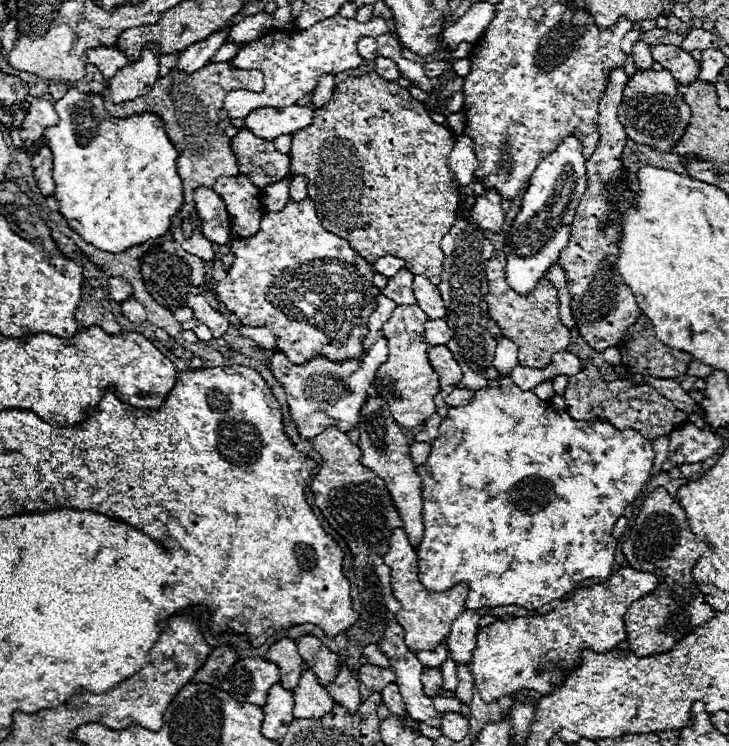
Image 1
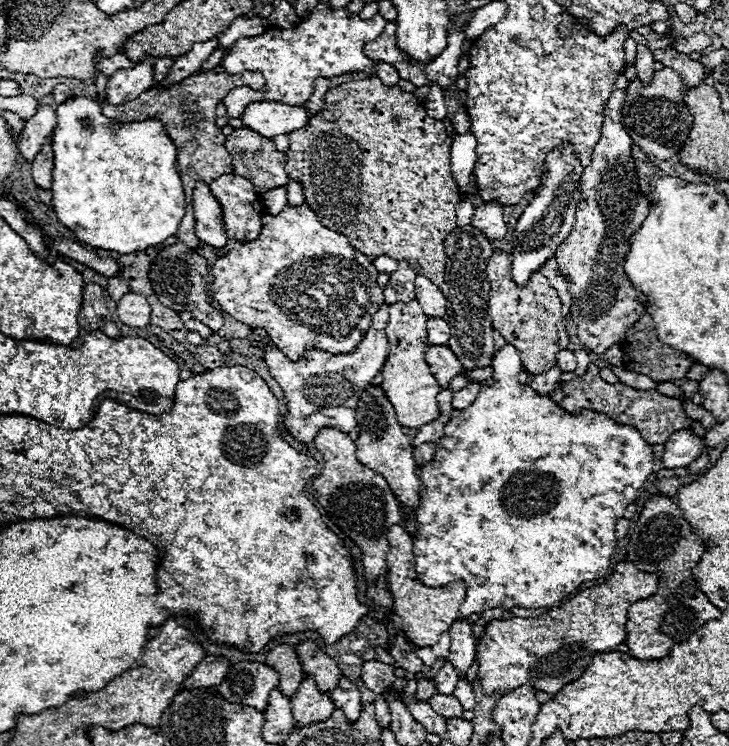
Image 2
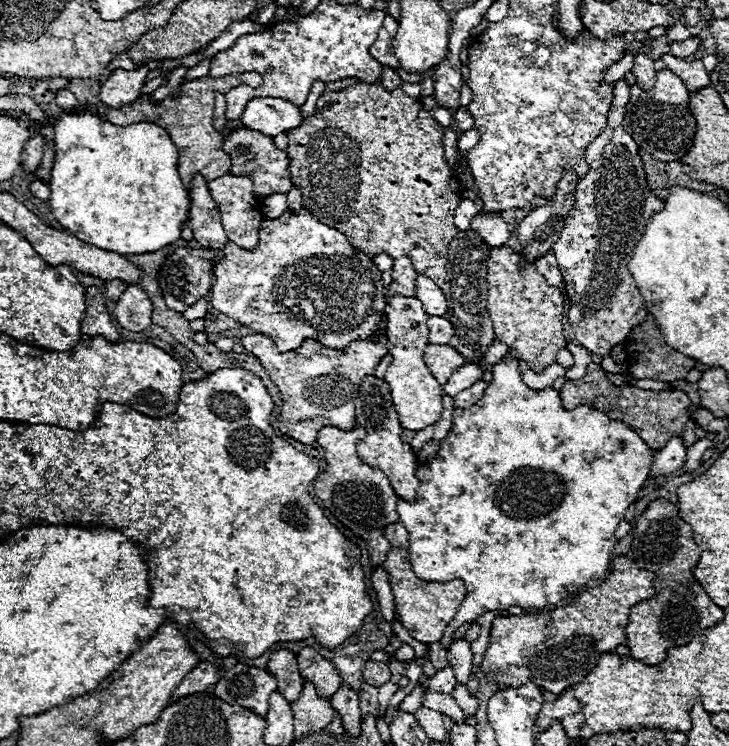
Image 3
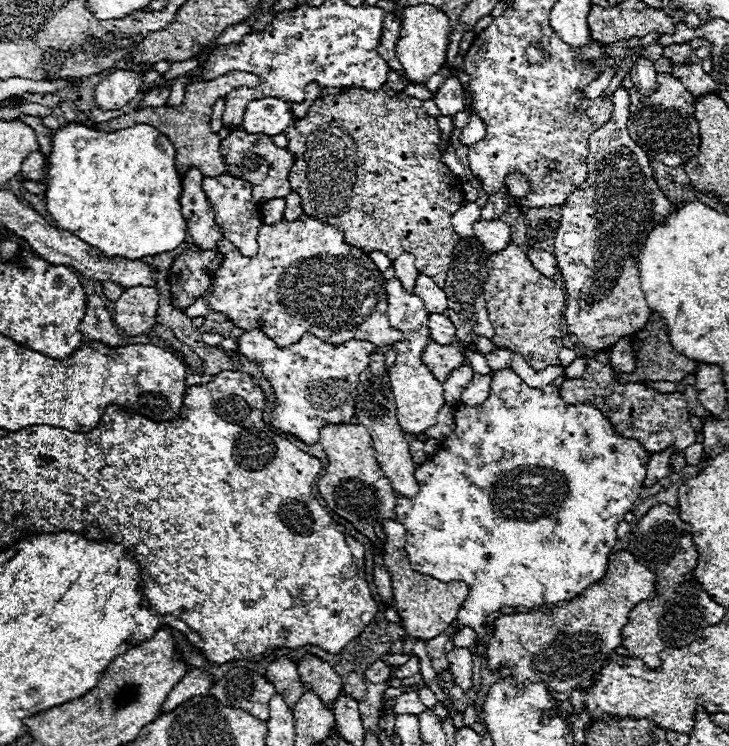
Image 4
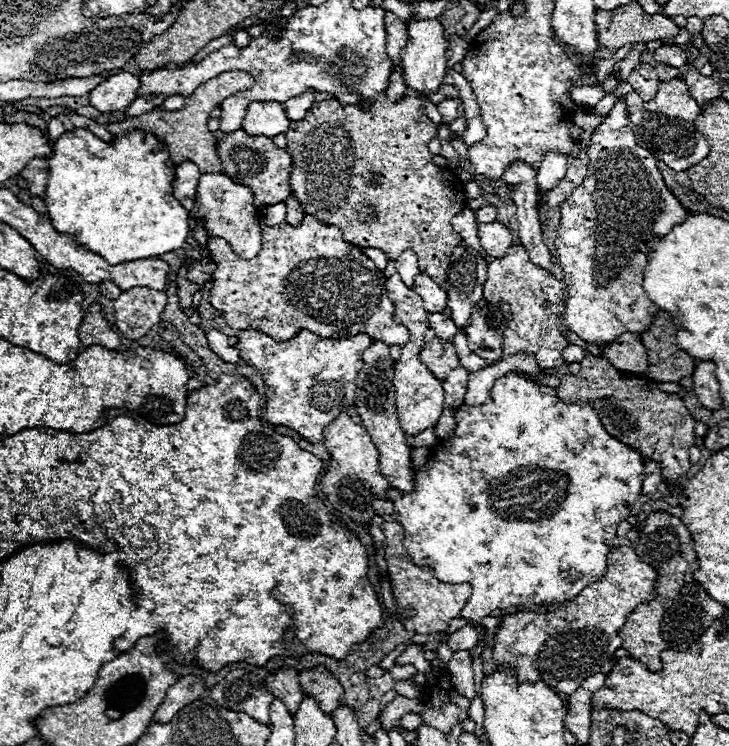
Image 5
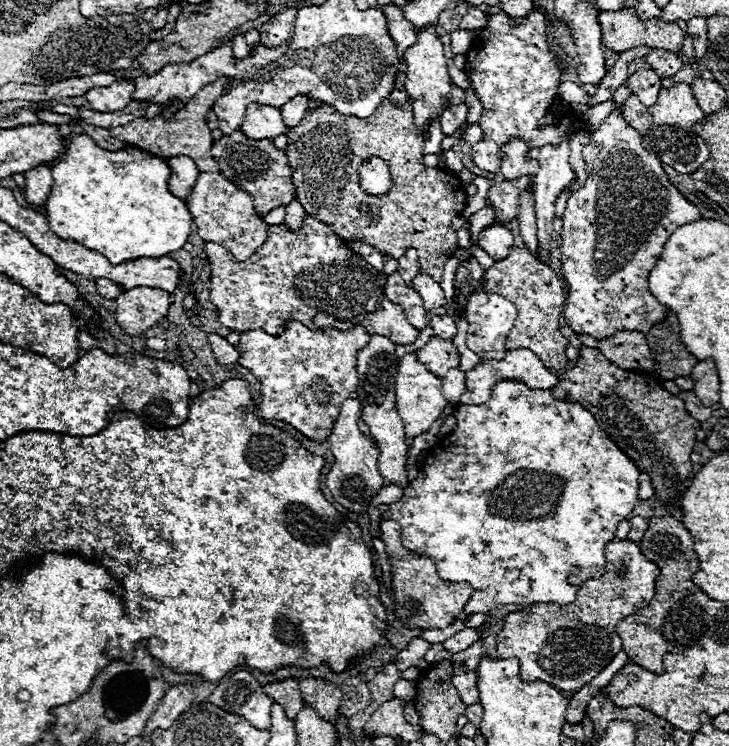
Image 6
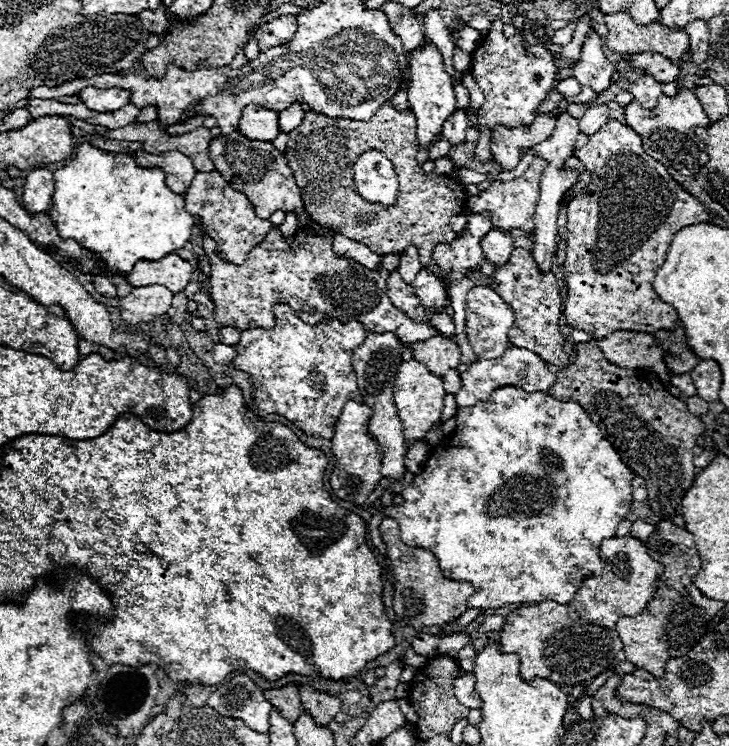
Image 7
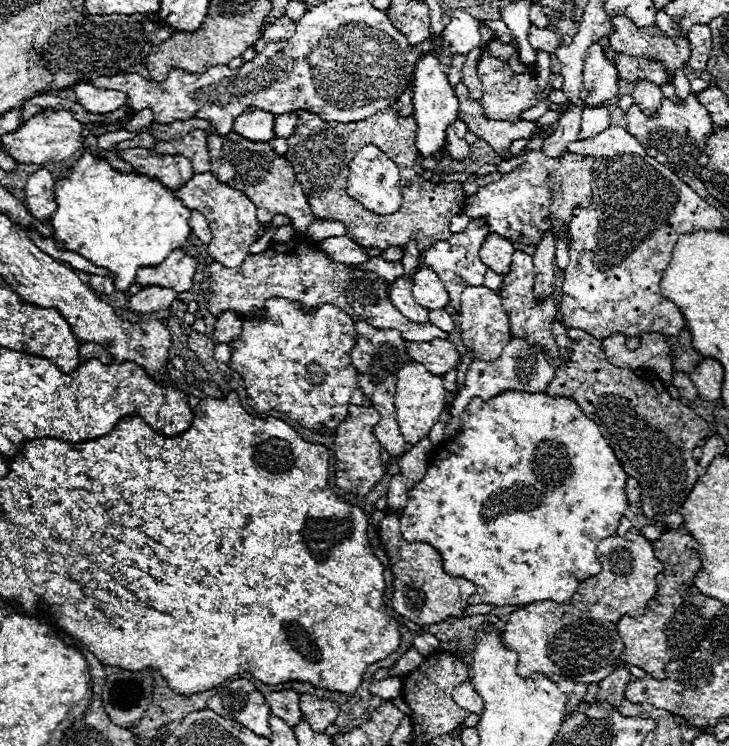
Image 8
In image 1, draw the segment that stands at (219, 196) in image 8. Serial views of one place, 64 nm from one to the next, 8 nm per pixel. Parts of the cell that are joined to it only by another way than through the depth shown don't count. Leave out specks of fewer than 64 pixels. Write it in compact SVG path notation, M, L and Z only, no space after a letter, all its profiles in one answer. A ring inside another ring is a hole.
M248 176L220 178L212 190L226 200L228 214L232 216L232 234L250 238L260 230L260 216L264 214L260 188Z

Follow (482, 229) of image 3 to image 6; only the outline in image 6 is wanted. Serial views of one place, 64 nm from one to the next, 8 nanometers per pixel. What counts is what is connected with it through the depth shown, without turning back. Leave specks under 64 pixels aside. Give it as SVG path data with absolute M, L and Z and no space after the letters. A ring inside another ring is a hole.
M492 224L492 226L486 226L480 236L478 236L478 244L488 252L488 256L492 260L502 260L508 256L508 250L512 246L512 232L506 230L504 226L500 224Z

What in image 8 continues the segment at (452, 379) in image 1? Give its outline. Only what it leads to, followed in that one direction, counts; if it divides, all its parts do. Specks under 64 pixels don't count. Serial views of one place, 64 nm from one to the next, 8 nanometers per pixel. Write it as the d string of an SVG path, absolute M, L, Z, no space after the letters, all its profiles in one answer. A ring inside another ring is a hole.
M436 338L430 342L406 342L408 354L414 362L424 364L430 372L438 372L438 376L454 370L460 364L460 352L448 340Z

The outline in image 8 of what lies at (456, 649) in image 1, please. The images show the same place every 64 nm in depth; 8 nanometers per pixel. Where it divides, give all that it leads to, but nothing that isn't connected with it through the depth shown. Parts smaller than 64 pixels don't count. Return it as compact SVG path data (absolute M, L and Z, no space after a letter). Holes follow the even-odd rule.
M466 680L458 688L454 688L454 702L460 704L462 708L466 708L468 712L474 712L474 714L482 714L482 708L484 708L484 702L476 694L476 690L472 688L470 680Z

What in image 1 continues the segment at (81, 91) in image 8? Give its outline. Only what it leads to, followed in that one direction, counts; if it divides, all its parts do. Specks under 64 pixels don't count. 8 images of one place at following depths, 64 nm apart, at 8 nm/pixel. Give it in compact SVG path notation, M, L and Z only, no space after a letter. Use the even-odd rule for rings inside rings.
M144 50L136 62L118 70L118 74L110 78L112 102L120 104L148 94L154 82L158 80L158 72L160 72L158 56L152 50Z

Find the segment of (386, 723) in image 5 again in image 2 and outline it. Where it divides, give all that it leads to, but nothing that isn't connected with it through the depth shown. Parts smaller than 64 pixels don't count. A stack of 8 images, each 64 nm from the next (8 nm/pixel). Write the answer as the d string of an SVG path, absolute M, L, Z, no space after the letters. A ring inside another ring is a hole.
M420 678L420 680L418 680L418 692L416 692L416 696L418 696L420 700L428 700L428 698L432 698L434 694L438 694L434 678Z

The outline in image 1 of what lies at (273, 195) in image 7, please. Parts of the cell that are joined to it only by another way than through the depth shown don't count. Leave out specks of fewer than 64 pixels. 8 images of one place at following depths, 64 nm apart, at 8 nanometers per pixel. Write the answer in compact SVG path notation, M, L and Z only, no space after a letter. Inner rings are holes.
M244 128L232 138L232 146L238 156L240 174L248 176L260 188L288 174L290 156L278 152L270 140L262 140Z

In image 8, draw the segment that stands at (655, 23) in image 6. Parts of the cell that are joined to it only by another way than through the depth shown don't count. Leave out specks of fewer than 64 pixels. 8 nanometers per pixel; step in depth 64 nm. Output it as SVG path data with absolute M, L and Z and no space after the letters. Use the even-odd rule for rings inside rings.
M614 16L610 18L610 24L614 24L614 32L608 42L614 52L662 60L672 74L690 58L688 40L678 36L670 38L658 26L638 28L626 16Z

